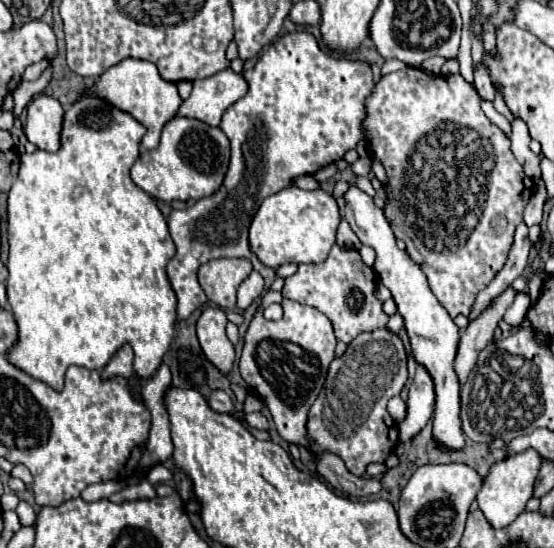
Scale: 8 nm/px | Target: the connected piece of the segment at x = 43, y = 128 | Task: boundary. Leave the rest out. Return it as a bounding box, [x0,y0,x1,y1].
[23,94,63,152]

